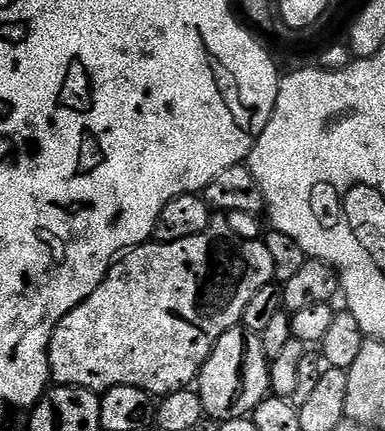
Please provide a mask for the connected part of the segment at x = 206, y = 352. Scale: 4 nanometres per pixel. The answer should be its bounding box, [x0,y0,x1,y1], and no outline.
[48,226,274,398]

